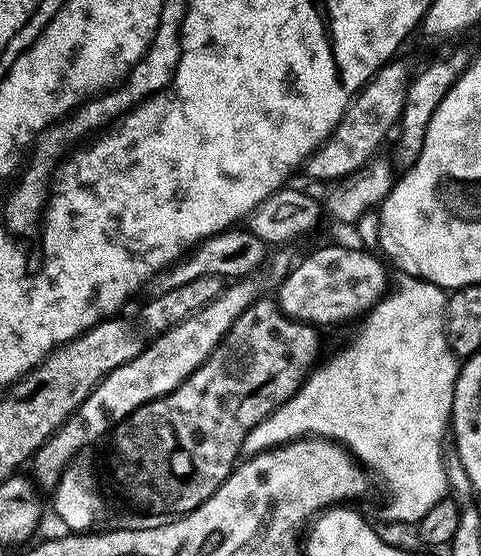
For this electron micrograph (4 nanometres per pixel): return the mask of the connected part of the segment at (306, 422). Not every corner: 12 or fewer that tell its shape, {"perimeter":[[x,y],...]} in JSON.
{"perimeter":[[398,274],[361,332],[241,446],[330,439],[389,486],[450,494],[446,288]]}

